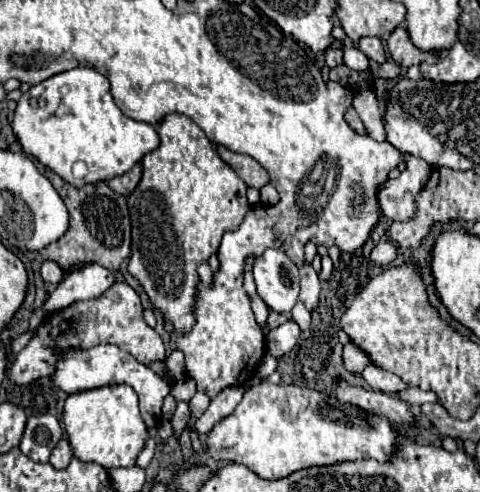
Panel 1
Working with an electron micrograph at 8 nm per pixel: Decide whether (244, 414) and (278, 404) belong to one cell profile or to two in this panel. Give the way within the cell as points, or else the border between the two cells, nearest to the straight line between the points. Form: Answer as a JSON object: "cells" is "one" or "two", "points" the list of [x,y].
{"cells":"one","points":[[261,412]]}

